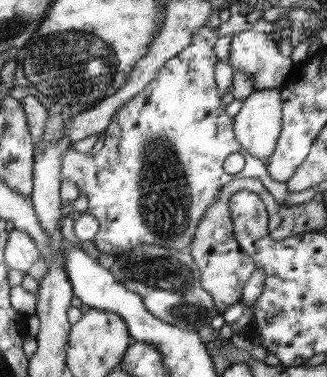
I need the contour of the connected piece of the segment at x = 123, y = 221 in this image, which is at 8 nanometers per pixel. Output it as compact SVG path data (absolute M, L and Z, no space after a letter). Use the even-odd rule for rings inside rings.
M201 27L193 31L191 44L177 56L165 62L161 73L147 84L131 101L118 109L105 130L104 145L98 153L71 155L65 151L61 159L61 183L64 180L74 182L88 198L88 209L85 213L98 219L101 228L94 238L98 253L128 253L139 245L159 245L168 249L187 249L194 240L203 214L207 208L219 200L219 190L231 180L239 177L259 178L265 189L278 200L279 204L289 206L286 197L289 186L286 182L275 181L267 170L263 160L253 156L233 135L233 119L221 105L221 95L215 87L214 78L215 42L217 29ZM231 153L242 153L245 165L239 174L229 174L223 169L223 163Z

